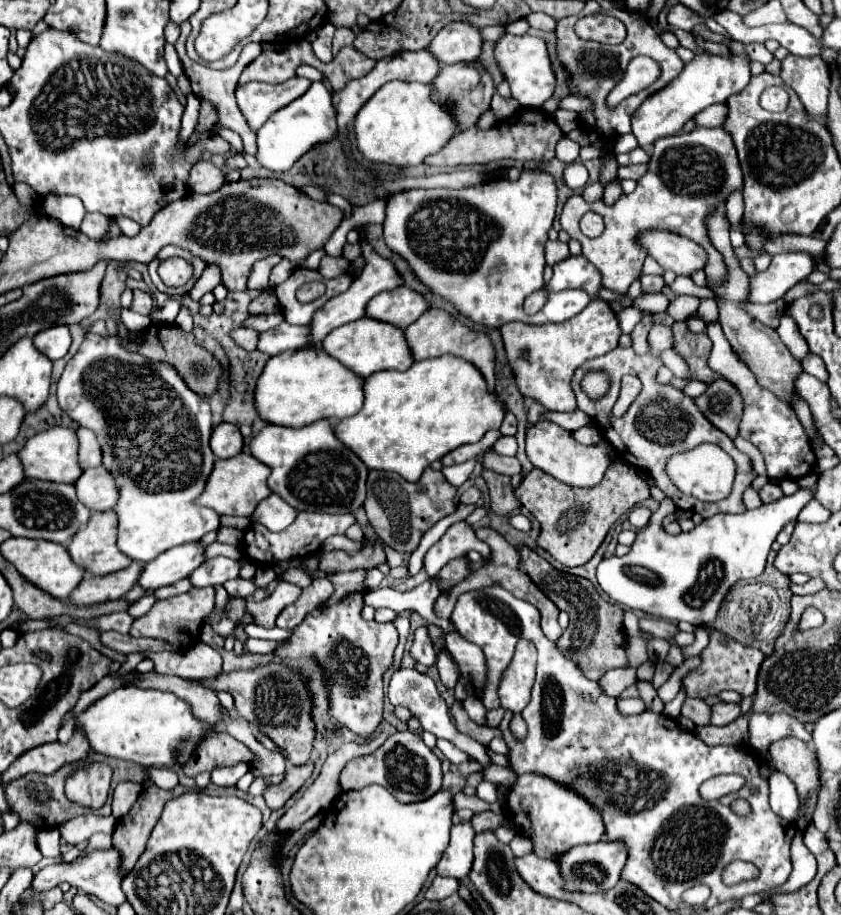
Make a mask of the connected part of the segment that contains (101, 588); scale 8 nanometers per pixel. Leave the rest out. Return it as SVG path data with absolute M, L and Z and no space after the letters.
M133 561L129 567L109 573L85 577L81 585L71 593L69 601L77 601L77 605L99 605L101 601L121 599L137 581L143 571L141 561Z

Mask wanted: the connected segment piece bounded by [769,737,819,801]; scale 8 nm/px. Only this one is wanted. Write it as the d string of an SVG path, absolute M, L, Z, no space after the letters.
M785 737L771 743L769 755L775 763L775 769L785 773L797 785L797 793L801 801L811 789L819 787L815 755L797 737Z

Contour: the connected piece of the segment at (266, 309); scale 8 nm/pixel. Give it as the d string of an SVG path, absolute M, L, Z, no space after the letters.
M267 289L265 293L261 293L257 299L251 301L249 305L249 315L261 315L261 313L275 313L279 311L279 305L277 305L277 297L271 289Z

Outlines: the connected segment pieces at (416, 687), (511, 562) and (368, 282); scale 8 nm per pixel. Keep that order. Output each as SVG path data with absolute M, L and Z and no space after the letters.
M399 669L393 677L391 677L391 683L389 683L389 689L387 689L387 695L389 695L389 701L393 703L393 707L397 705L403 705L411 711L411 715L421 723L421 727L429 733L433 733L435 737L443 737L443 739L449 739L453 741L459 749L463 749L465 753L469 753L471 759L478 761L483 767L491 765L491 760L487 756L487 749L481 743L475 741L467 735L461 735L453 721L451 721L451 715L449 715L449 707L445 703L445 699L439 695L437 691L437 685L435 681L425 675L425 673L419 673L417 669Z
M479 527L479 529L475 531L475 535L491 547L493 559L491 559L491 563L487 563L487 565L479 567L475 573L471 573L465 581L461 581L461 583L457 583L455 587L451 587L447 593L441 593L439 599L435 601L435 615L441 617L441 619L449 619L449 615L451 615L451 611L453 611L453 607L455 607L455 599L457 599L461 593L467 593L467 591L471 591L471 589L485 589L485 587L491 587L491 585L499 585L499 587L507 589L509 593L513 593L515 597L519 597L519 599L529 601L531 605L535 605L535 607L539 609L539 615L541 615L541 629L543 629L545 637L551 639L551 641L557 641L557 639L561 637L561 627L559 627L559 623L557 623L559 609L555 607L555 603L553 603L551 599L547 599L547 597L543 595L543 591L531 581L531 577L529 577L525 571L519 569L519 563L521 563L519 553L517 553L497 531L493 531L493 529L489 529L489 527Z
M363 243L361 247L363 247L363 257L365 257L367 265L365 265L363 273L361 273L359 277L355 277L353 285L351 285L345 293L333 297L329 303L325 303L321 309L317 309L317 313L313 315L313 321L311 321L311 329L313 329L313 345L321 343L321 341L325 339L325 335L327 335L329 331L333 331L335 327L361 319L361 317L365 315L367 303L369 303L377 293L381 293L381 291L391 291L391 289L403 285L403 277L397 273L393 261L383 259L381 255L377 255L369 243Z

